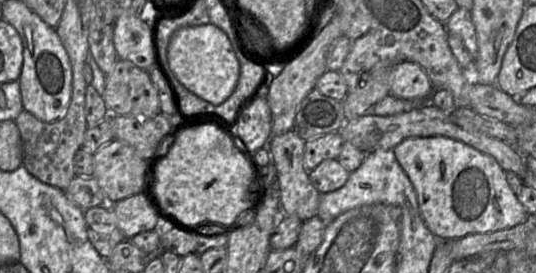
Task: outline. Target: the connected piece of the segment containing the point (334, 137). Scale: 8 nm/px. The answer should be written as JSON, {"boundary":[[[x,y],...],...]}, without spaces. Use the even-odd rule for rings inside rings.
{"boundary":[[[331,132],[305,142],[304,165],[308,171],[315,169],[322,161],[337,159],[343,138],[340,132]]]}

